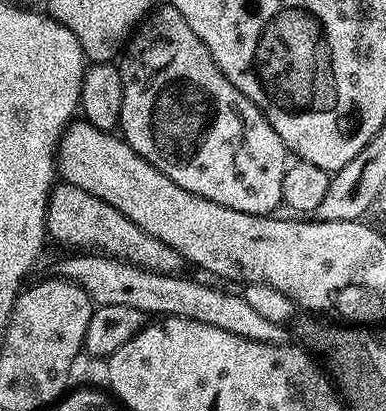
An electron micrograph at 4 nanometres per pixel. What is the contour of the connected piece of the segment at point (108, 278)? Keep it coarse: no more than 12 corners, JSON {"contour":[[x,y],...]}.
{"contour":[[99,252],[55,273],[96,306],[198,320],[255,342],[287,343],[287,325],[179,273]]}

